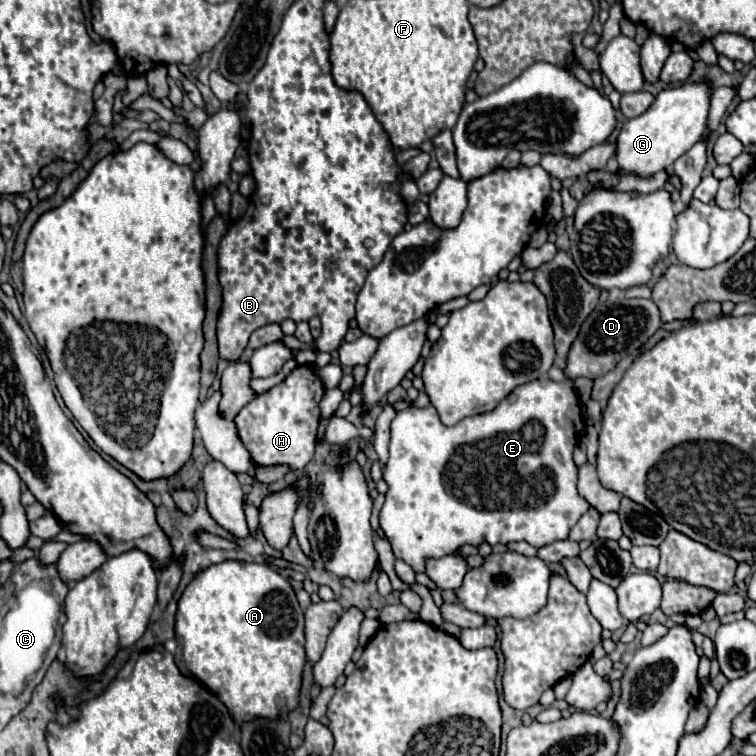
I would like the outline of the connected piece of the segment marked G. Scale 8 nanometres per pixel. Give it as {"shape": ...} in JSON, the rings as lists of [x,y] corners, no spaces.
{"shape":[[[710,80],[684,82],[680,86],[664,88],[644,114],[626,120],[616,140],[618,172],[634,172],[638,176],[650,178],[658,170],[668,170],[676,158],[680,158],[702,138],[710,110],[710,88]]]}

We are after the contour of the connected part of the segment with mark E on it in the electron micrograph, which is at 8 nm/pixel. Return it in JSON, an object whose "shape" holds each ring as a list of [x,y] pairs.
{"shape":[[[538,378],[538,380],[526,382],[522,386],[516,386],[492,412],[464,418],[454,426],[444,426],[440,422],[440,418],[438,418],[438,412],[436,412],[434,406],[418,408],[410,400],[398,400],[392,406],[396,410],[396,416],[390,422],[390,458],[388,458],[388,464],[384,468],[384,480],[388,482],[388,492],[386,492],[386,502],[384,502],[382,512],[380,512],[380,528],[384,530],[386,538],[390,540],[394,556],[402,558],[406,564],[410,564],[414,572],[424,572],[424,560],[428,556],[440,558],[440,556],[446,556],[446,554],[456,554],[456,550],[462,544],[478,546],[482,542],[488,542],[490,546],[494,546],[498,542],[500,544],[510,544],[510,542],[526,540],[532,546],[540,548],[544,544],[550,544],[552,540],[564,540],[564,538],[568,538],[568,532],[578,522],[578,518],[584,512],[588,512],[590,504],[576,490],[578,468],[576,468],[576,464],[572,460],[572,450],[574,450],[582,430],[584,430],[582,408],[580,408],[580,400],[578,400],[578,394],[576,394],[576,388],[574,388],[572,380],[552,382],[548,378]]]}

